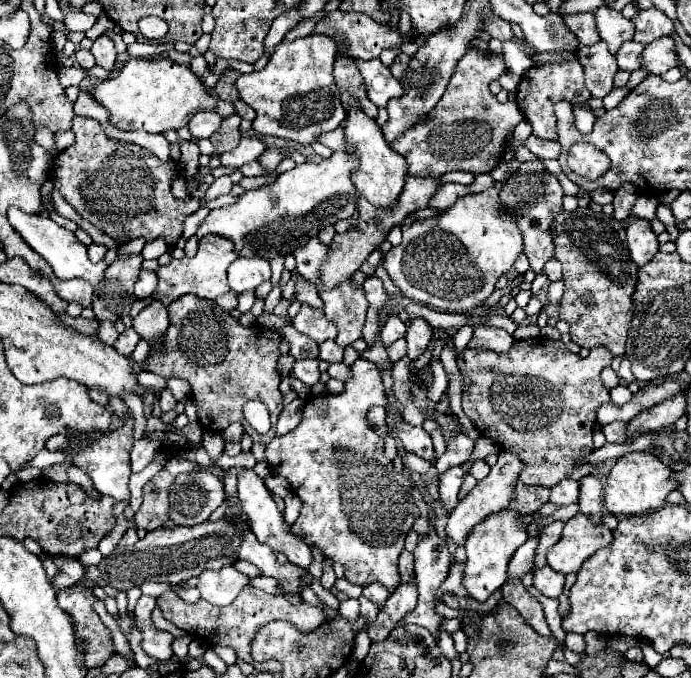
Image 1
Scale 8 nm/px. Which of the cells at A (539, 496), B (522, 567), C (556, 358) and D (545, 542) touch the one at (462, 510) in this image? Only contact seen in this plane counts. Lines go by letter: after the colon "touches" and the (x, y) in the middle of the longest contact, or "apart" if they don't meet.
A: touches (513, 494)
B: apart
C: touches (520, 458)
D: apart

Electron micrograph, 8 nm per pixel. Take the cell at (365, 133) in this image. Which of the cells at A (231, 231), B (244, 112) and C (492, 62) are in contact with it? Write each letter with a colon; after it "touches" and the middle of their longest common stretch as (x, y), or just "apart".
A: touches (353, 172)
B: apart
C: touches (400, 156)

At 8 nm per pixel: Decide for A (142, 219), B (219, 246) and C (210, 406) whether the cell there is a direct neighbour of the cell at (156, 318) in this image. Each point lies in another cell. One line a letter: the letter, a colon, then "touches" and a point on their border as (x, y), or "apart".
A: apart
B: touches (161, 301)
C: touches (168, 324)

